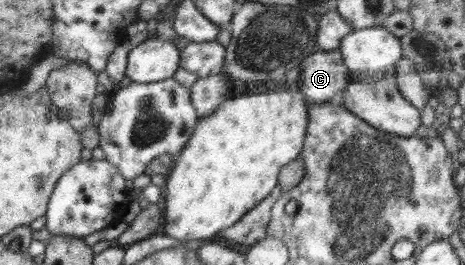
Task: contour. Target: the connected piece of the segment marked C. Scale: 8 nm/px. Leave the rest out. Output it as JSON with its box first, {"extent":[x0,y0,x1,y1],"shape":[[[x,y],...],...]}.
{"extent":[299,48,350,104],"shape":[[[339,48],[332,51],[318,50],[305,57],[300,63],[299,90],[310,104],[321,104],[328,101],[337,101],[340,93],[348,85],[346,74],[350,73],[344,66],[343,57]]]}

